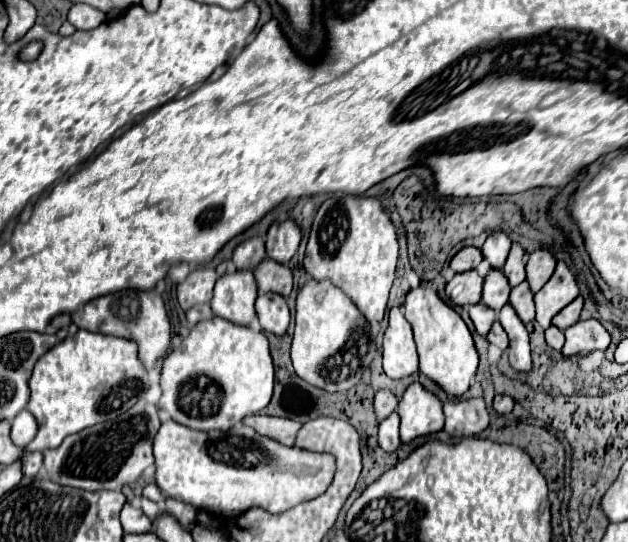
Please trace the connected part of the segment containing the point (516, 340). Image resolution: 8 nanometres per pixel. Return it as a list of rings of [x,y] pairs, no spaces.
[[[507,304],[499,310],[499,322],[503,324],[503,328],[511,340],[511,344],[509,344],[511,366],[515,370],[529,372],[531,354],[529,354],[529,332],[527,332],[525,324],[521,322],[521,318],[517,318],[517,312],[513,310],[513,306],[507,306]]]

